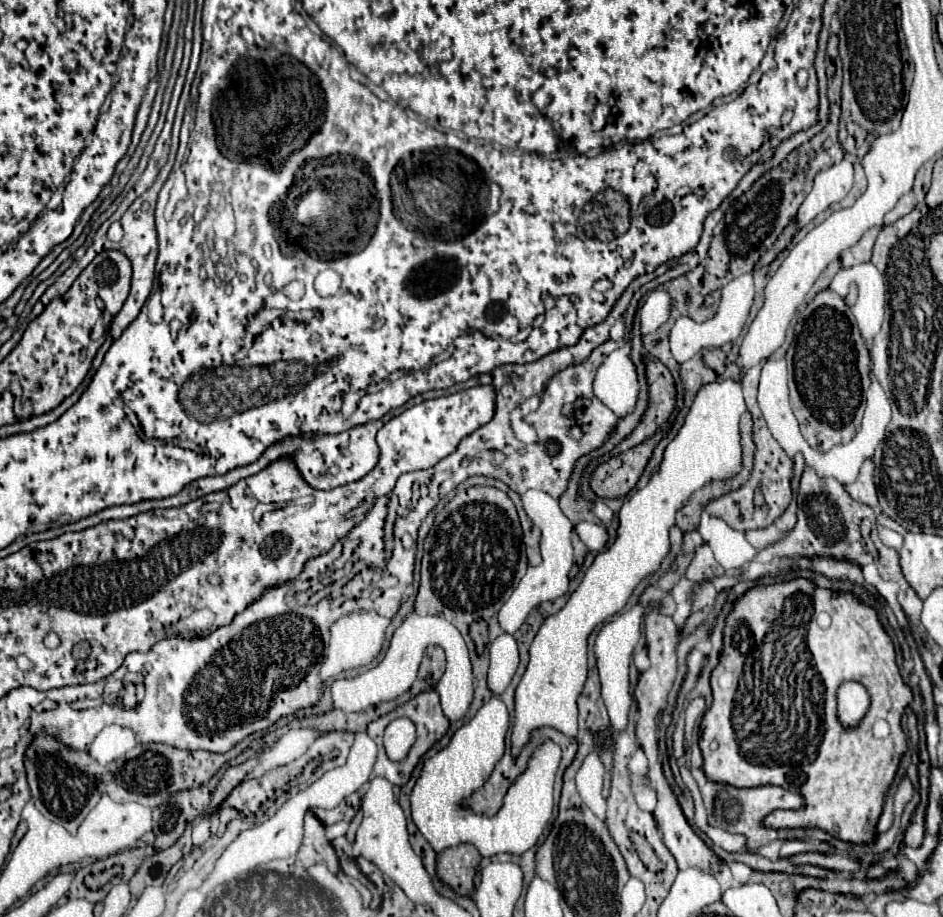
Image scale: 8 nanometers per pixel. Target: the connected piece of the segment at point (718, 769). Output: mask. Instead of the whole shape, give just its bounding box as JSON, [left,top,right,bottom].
[698,577,912,843]

